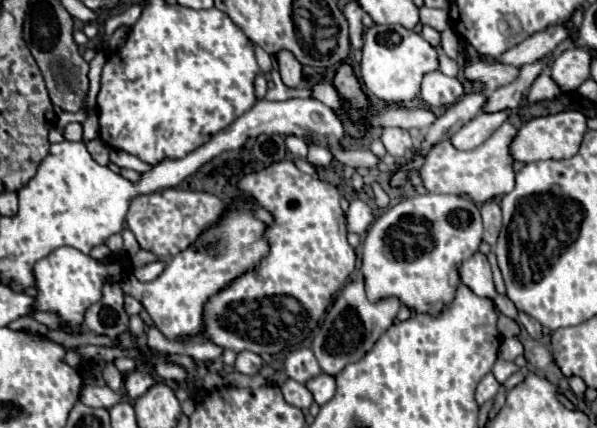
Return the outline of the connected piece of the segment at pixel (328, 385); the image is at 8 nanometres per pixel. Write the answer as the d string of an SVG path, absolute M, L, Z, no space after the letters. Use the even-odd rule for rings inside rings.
M320 374L320 376L316 376L316 378L310 378L310 380L306 382L306 388L312 392L314 402L322 406L322 404L328 402L328 400L332 398L332 394L336 392L336 382L334 382L334 378L328 376L328 374Z

